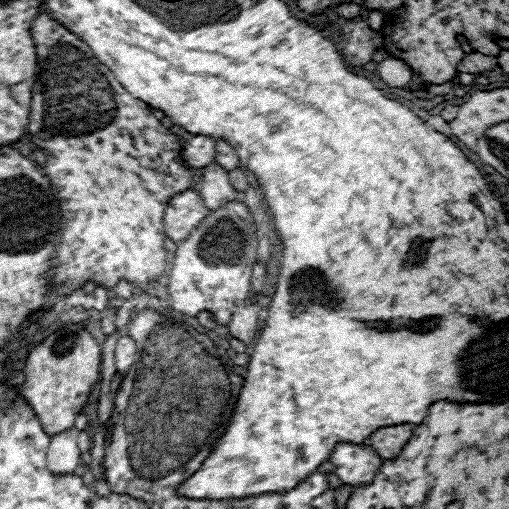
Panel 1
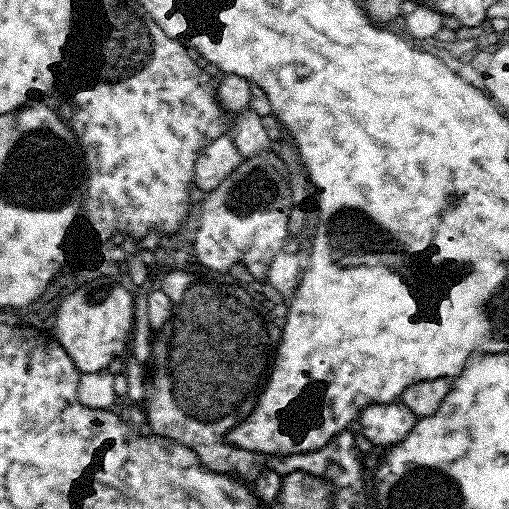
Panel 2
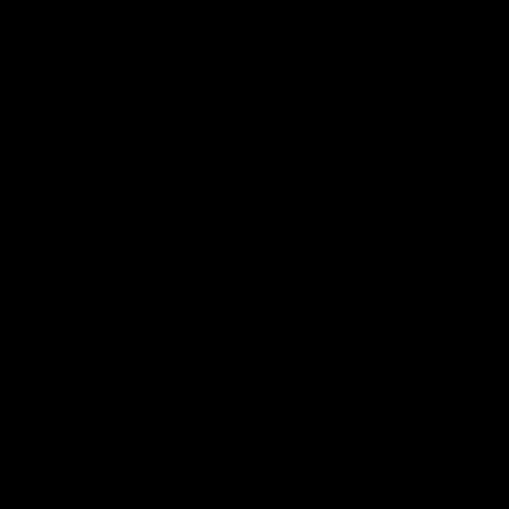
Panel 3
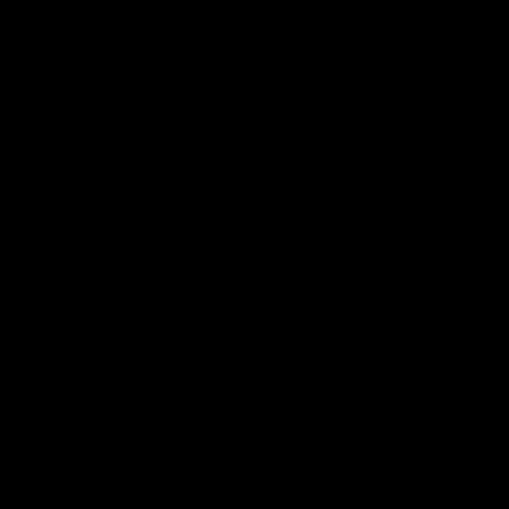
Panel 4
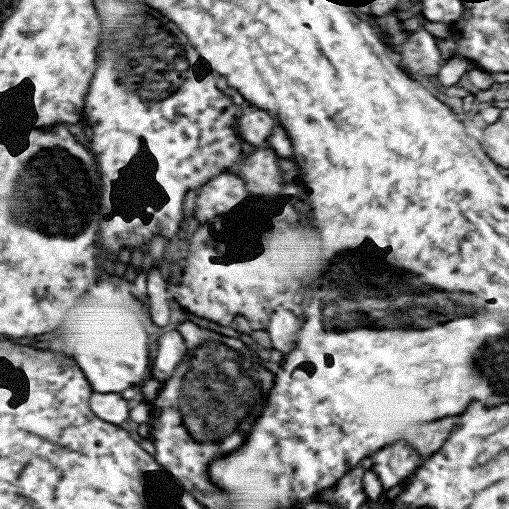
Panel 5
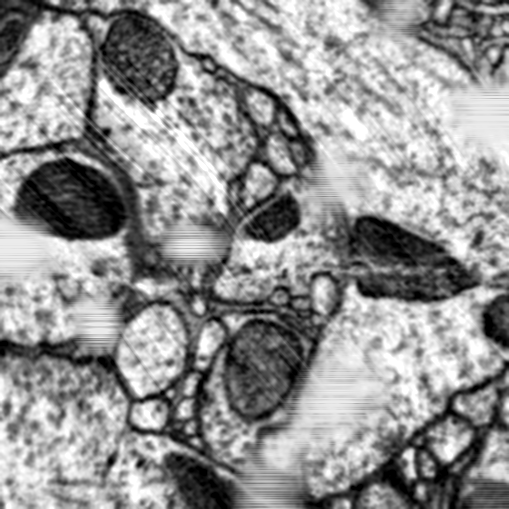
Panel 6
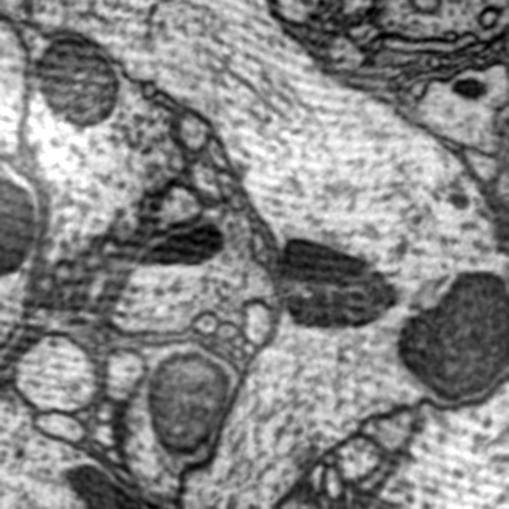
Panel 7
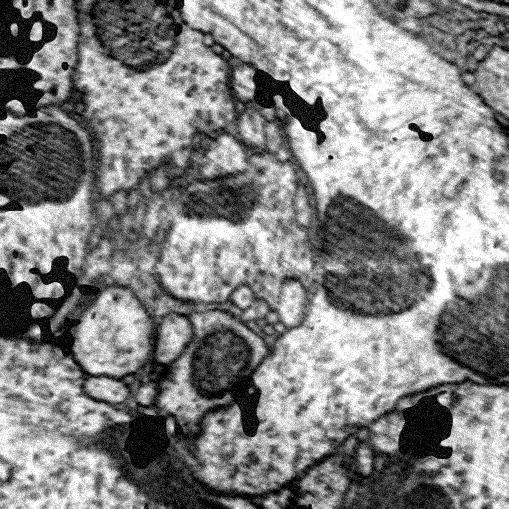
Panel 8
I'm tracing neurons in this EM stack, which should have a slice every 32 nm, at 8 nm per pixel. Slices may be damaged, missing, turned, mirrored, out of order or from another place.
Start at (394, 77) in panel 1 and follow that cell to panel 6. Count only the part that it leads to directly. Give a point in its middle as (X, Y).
(443, 8)

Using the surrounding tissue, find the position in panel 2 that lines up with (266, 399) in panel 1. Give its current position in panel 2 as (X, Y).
(305, 352)

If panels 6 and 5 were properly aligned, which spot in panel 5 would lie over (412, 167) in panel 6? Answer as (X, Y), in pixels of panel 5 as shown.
(393, 191)

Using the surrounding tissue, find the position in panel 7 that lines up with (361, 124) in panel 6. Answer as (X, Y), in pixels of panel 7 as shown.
(288, 159)

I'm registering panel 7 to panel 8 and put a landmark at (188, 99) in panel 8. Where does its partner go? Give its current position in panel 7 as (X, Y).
(133, 152)

